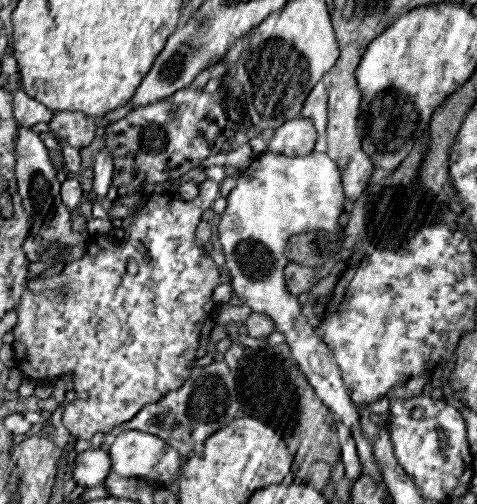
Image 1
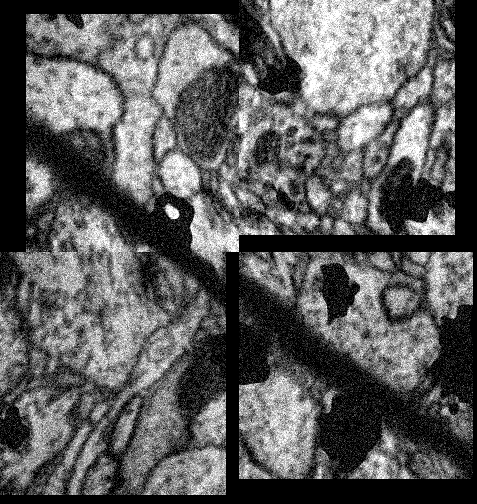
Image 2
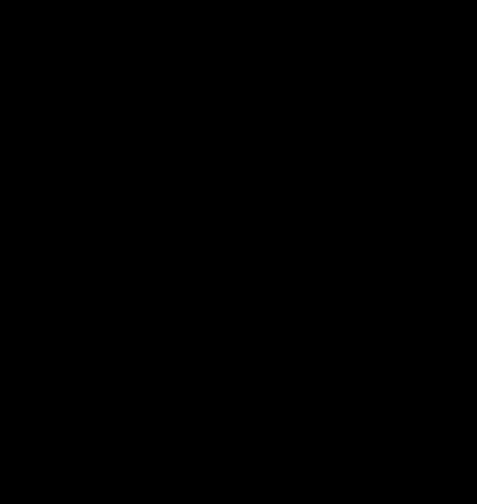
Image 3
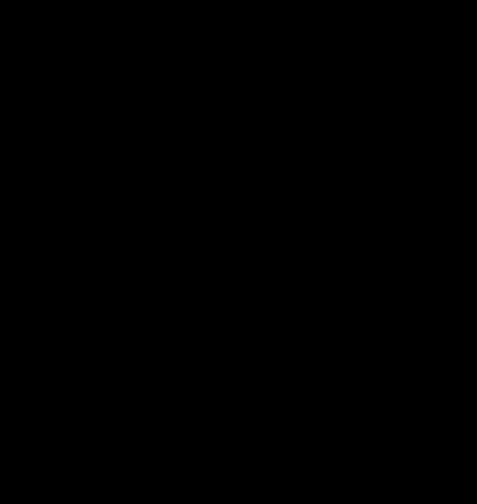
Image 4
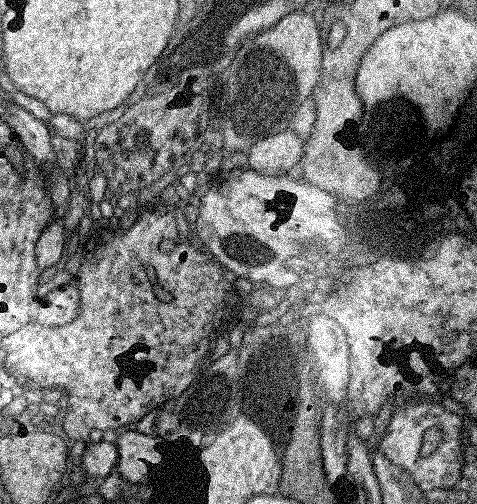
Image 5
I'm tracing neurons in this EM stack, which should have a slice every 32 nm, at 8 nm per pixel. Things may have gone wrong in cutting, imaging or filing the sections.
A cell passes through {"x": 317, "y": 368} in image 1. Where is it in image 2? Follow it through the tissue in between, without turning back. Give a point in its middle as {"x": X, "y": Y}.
{"x": 206, "y": 245}

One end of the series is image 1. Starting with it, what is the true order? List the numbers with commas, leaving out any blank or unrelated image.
1, 2, 5

